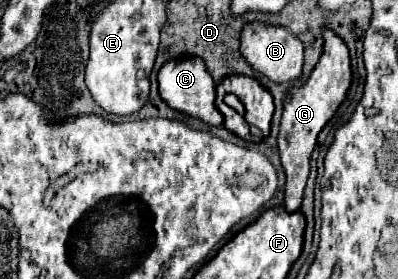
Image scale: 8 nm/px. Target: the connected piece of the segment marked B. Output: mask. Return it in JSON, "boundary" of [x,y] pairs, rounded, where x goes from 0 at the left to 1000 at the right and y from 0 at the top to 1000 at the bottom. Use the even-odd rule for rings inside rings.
{"boundary":[[[618,82],[603,118],[603,190],[613,211],[658,269],[683,290],[729,290],[749,283],[759,262],[764,183],[749,133],[729,118],[729,104],[709,90],[673,90],[673,82]]]}

